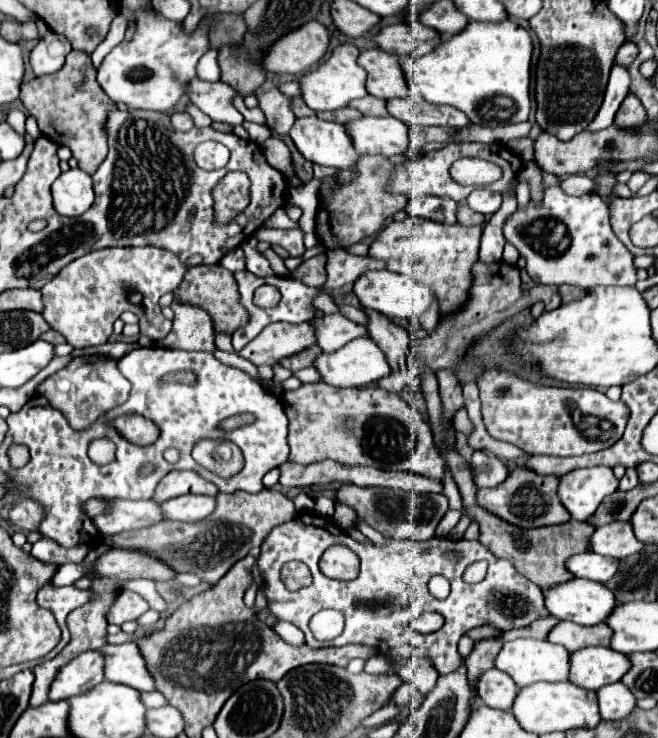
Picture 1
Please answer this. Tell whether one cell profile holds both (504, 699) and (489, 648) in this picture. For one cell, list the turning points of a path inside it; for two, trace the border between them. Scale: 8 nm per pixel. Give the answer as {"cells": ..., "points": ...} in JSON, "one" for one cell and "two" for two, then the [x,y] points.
{"cells":"two","points":[[480,703],[476,691],[476,683],[478,682],[478,679],[482,676],[482,673],[485,673],[486,671],[495,668]]}

